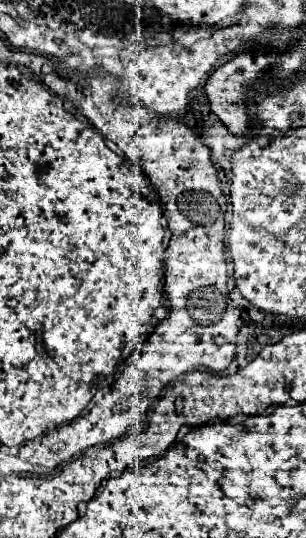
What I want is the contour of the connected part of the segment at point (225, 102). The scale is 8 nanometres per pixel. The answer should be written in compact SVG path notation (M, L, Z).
M238 53L234 59L230 59L228 63L220 65L212 75L210 79L206 81L206 97L210 101L210 109L216 113L216 117L228 127L230 133L234 135L240 135L240 133L246 133L248 131L248 115L246 115L246 85L248 83L254 83L258 77L258 59L254 55L248 55L248 53Z

